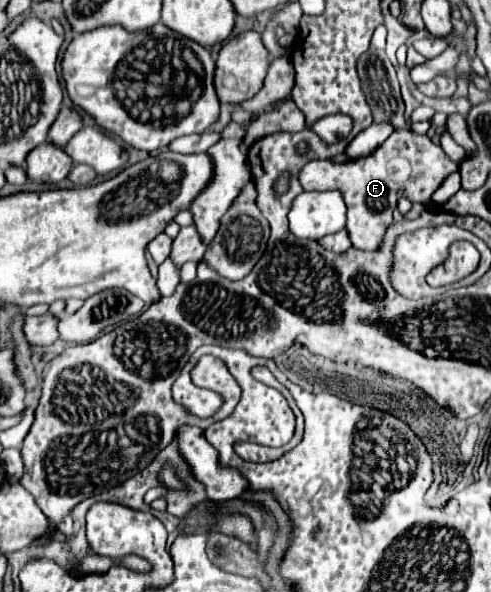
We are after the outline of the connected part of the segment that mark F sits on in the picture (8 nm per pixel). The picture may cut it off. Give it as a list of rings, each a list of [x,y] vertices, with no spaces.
[[[396,130],[382,146],[378,146],[372,154],[364,156],[364,158],[356,158],[356,160],[348,160],[344,164],[332,164],[328,160],[312,160],[310,164],[306,164],[300,172],[300,184],[304,190],[338,190],[344,196],[344,202],[348,206],[348,222],[346,222],[346,230],[350,234],[352,246],[358,250],[368,250],[368,252],[376,252],[382,246],[384,234],[388,230],[388,226],[392,224],[392,212],[396,208],[398,198],[402,196],[402,172],[410,168],[414,170],[410,174],[410,198],[418,198],[418,202],[430,202],[434,190],[442,184],[442,180],[452,174],[452,160],[444,154],[444,150],[440,148],[440,144],[434,144],[426,134],[414,134],[410,130]]]

